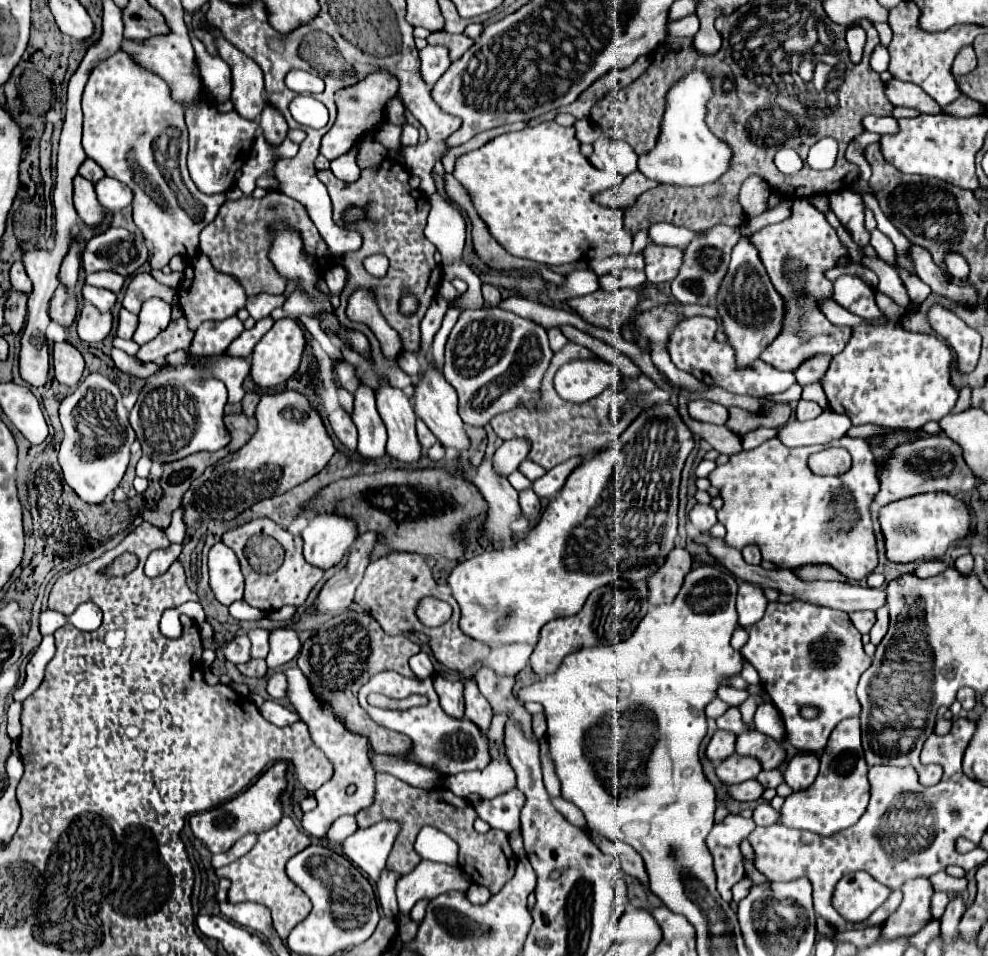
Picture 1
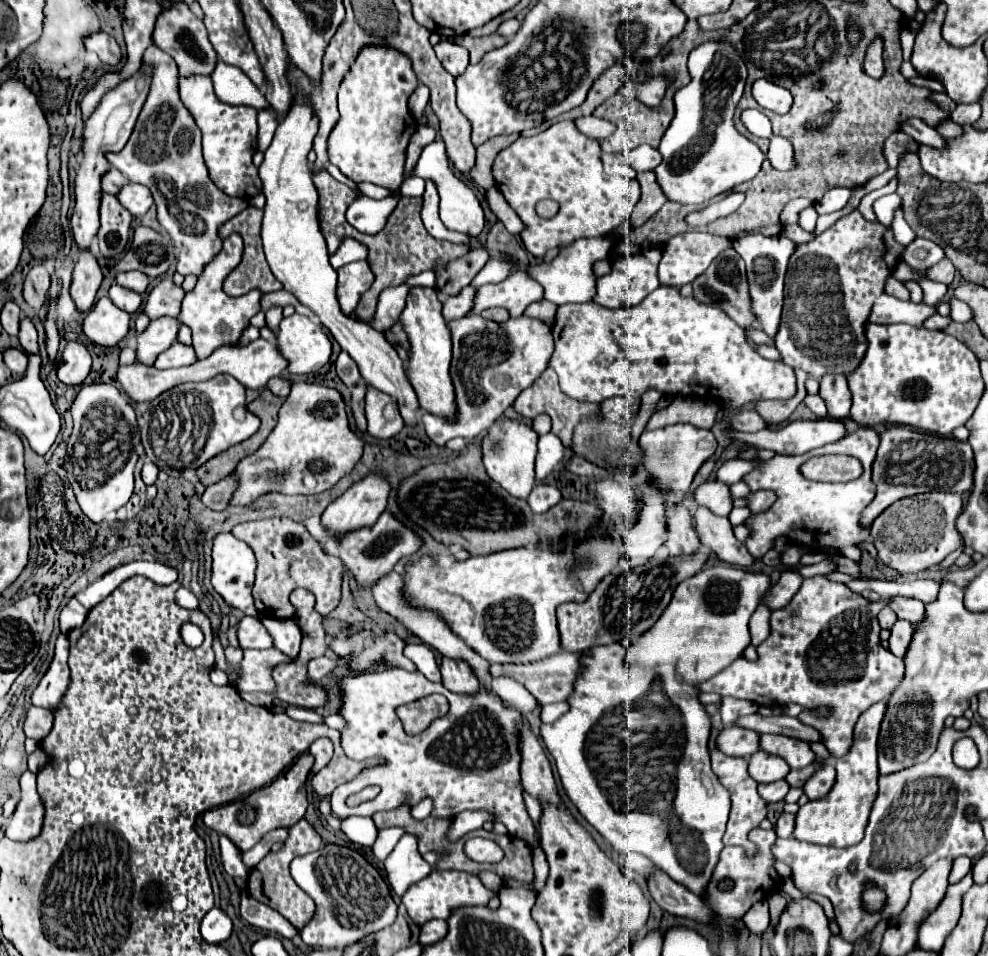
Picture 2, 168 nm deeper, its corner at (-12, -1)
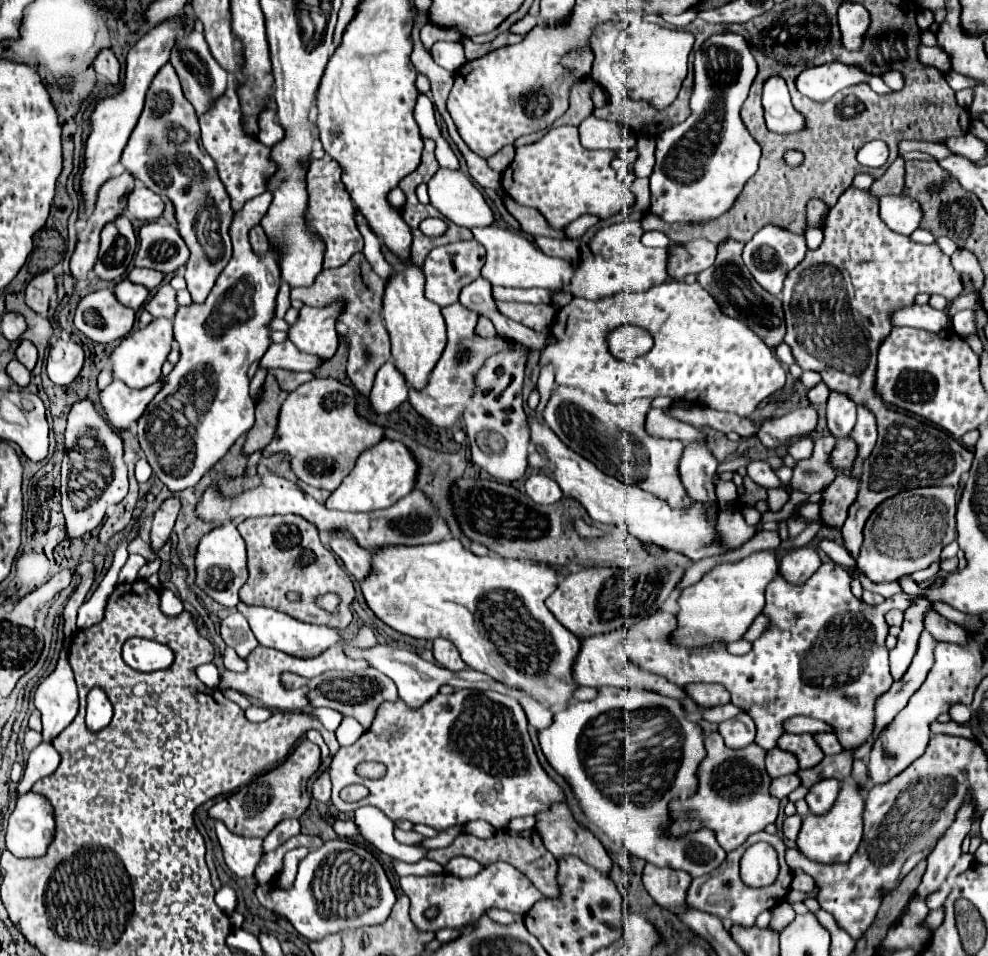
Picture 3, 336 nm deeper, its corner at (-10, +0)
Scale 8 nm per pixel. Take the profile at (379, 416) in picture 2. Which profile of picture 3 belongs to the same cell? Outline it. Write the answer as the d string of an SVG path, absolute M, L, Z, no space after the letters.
M390 359L376 373L376 381L370 393L370 411L376 415L388 415L404 401L408 401L408 385Z

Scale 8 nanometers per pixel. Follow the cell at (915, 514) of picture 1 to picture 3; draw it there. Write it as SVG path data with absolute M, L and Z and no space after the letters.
M922 487L922 489L910 489L902 491L890 501L884 501L874 509L870 519L864 527L864 547L858 555L858 569L864 571L874 583L882 581L896 581L902 575L912 575L918 569L926 569L932 561L940 557L942 547L952 543L956 539L956 489L954 487Z

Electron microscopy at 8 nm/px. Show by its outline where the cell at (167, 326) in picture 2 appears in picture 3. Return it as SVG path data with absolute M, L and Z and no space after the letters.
M154 319L150 325L126 335L110 357L114 379L122 379L126 385L130 385L134 389L152 385L160 377L160 367L170 353L172 341L174 341L172 321L168 321L168 319Z

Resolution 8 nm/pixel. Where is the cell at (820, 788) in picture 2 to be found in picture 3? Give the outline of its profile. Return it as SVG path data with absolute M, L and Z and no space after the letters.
M834 777L814 783L810 787L808 795L806 795L806 803L810 805L810 811L816 813L816 815L826 813L832 807L832 803L836 801L838 789L840 789L840 785L838 785L838 781Z

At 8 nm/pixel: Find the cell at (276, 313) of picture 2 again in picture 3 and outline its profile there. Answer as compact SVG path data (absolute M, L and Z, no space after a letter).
M282 283L280 285L280 291L278 291L278 297L276 297L276 317L284 317L284 313L288 311L290 307L290 285Z

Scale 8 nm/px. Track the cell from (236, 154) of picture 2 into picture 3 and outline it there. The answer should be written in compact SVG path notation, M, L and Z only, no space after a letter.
M230 83L226 93L210 105L210 109L202 115L198 115L200 127L202 127L202 145L208 151L208 155L214 159L218 175L230 195L232 209L238 211L248 199L254 199L266 191L266 177L270 171L274 171L274 163L268 161L270 149L262 145L256 137L252 137L244 125L242 125L242 105L240 97L236 93L236 87Z

